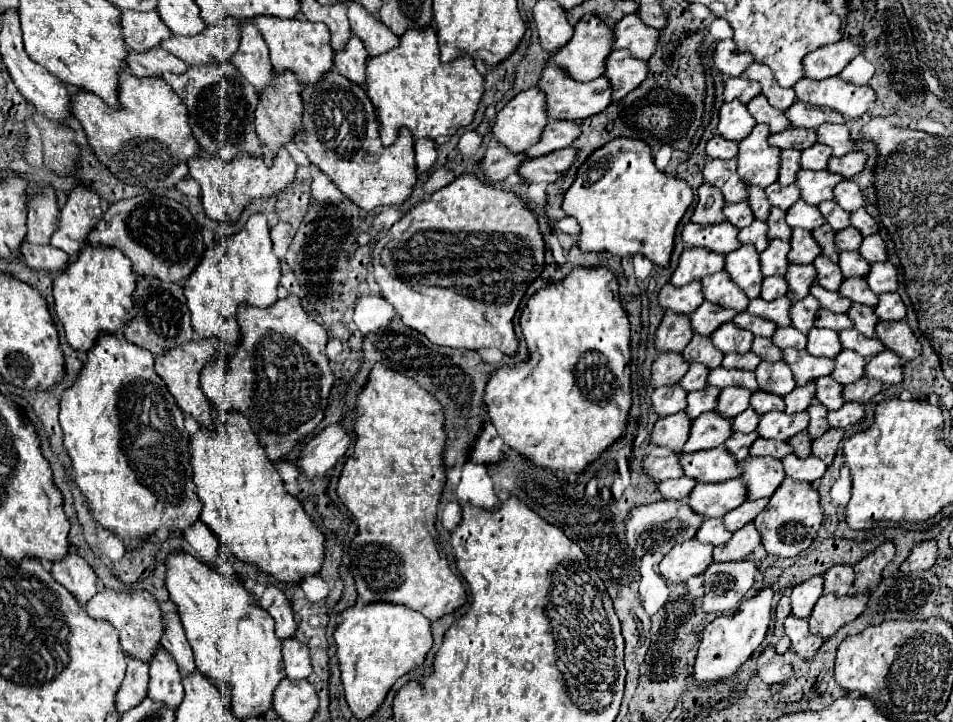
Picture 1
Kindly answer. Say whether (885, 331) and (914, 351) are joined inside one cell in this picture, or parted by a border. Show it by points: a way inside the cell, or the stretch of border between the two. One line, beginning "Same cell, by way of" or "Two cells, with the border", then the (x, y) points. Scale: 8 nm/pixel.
Same cell, by way of (896, 347)

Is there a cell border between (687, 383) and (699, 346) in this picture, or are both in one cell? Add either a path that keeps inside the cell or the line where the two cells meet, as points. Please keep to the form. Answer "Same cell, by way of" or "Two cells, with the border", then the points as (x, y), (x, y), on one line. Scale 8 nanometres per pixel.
Two cells, with the border (689, 364), (702, 364), (705, 365), (705, 368), (708, 368), (709, 370)

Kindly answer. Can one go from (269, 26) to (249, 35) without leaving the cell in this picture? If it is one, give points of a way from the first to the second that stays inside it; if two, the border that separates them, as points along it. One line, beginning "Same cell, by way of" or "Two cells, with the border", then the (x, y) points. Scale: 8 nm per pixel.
Two cells, with the border (251, 20), (260, 30), (261, 36), (264, 37), (265, 44), (268, 46), (273, 70)

